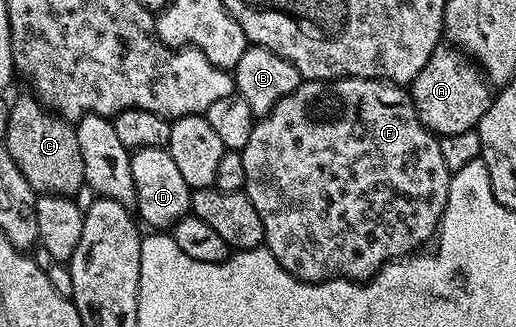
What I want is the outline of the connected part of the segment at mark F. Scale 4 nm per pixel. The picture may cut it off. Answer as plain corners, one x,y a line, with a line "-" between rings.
332,78
328,82
316,82
313,80
304,80
299,86
295,88
288,96
281,98
277,104
274,105
270,111
261,115
255,121
252,128
252,137
249,138
246,147
240,151
242,159
244,160
244,176
246,177
246,184
244,192
252,200
252,204
256,208
256,212
260,212
260,220
264,224
264,236
266,237
264,246
265,249
272,252
272,256
276,256
276,260
289,274
296,276
303,282
327,282
330,278
349,278
351,280
369,280
377,274
381,266
386,263
394,261
396,258
405,258
415,252
421,251
422,246
426,241
435,237
438,223
442,221
442,213
446,207
446,197
448,196
448,188
450,187
450,175
452,173
451,167
446,167
446,158
442,155
442,146
439,135
432,133
432,131
418,119
418,113
414,107
414,100
410,96
410,91
405,85
388,82
385,78

